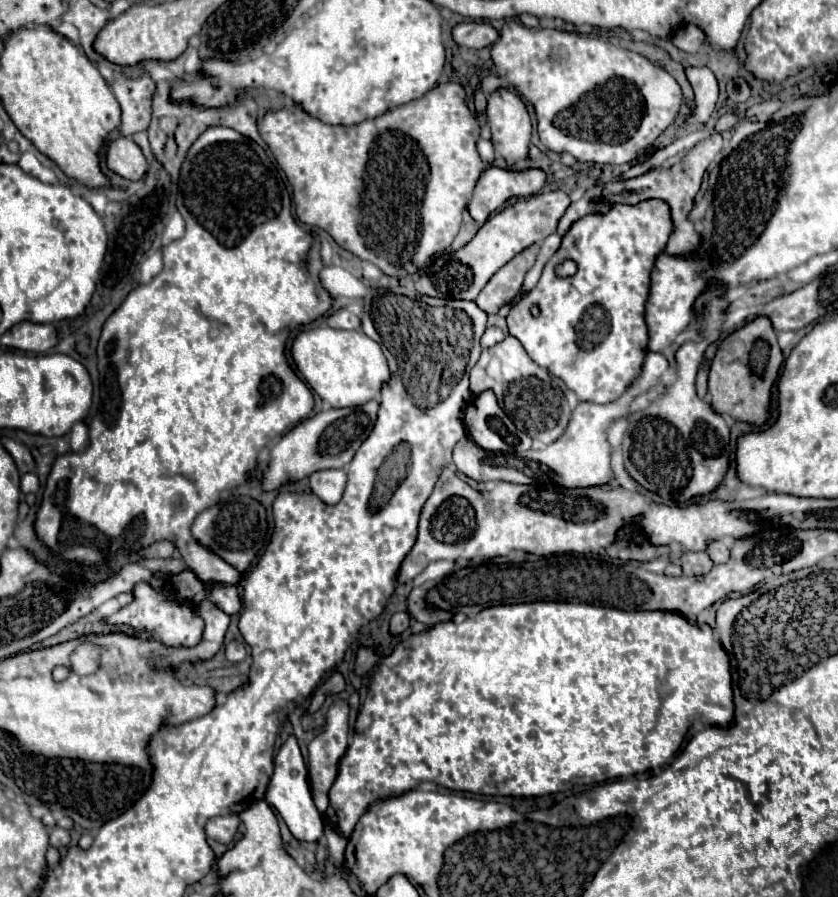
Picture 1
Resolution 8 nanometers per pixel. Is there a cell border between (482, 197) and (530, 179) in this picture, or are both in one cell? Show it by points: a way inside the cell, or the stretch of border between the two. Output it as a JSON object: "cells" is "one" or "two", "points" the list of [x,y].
{"cells":"one","points":[[502,189]]}

